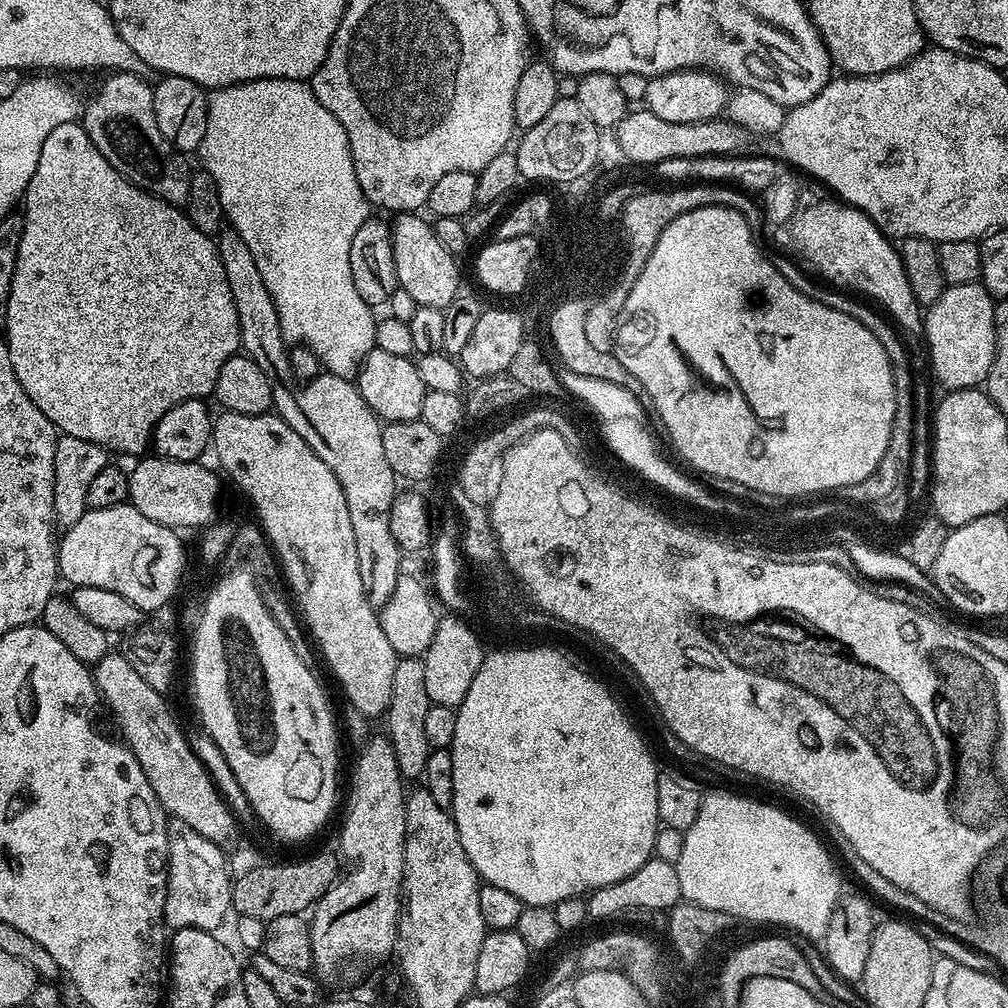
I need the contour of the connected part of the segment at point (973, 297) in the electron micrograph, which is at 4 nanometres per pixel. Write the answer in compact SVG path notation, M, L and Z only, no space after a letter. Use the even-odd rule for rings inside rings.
M979 282L947 285L938 302L927 305L922 336L928 339L932 372L944 390L974 388L987 381L996 349L995 313L994 297Z

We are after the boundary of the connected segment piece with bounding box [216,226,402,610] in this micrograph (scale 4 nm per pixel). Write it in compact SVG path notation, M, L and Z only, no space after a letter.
M231 226L225 227L219 233L216 240L216 249L220 251L222 258L222 270L226 270L226 282L230 286L230 294L234 298L234 310L238 310L238 326L240 327L240 342L243 351L261 368L268 379L276 382L272 386L272 402L275 411L301 438L334 470L334 478L338 478L338 486L342 486L342 494L346 494L346 510L350 510L350 526L354 526L354 546L358 546L358 574L362 574L362 586L366 590L366 598L373 608L379 610L394 594L398 578L402 575L400 557L402 551L391 536L390 514L392 503L398 495L398 477L392 471L390 462L386 462L386 453L382 446L382 421L374 410L362 398L359 387L351 379L334 376L331 374L319 374L312 381L301 383L295 392L279 380L288 380L291 370L288 361L289 349L280 323L278 322L278 310L274 306L274 300L270 290L266 290L266 282L262 282L262 273L258 270L258 262L254 262L254 254L250 254L250 246L242 242L242 234L238 234Z

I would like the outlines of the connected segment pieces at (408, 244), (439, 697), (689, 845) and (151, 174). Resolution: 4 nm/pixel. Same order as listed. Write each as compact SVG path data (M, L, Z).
M414 212L399 213L391 221L396 283L410 294L417 306L444 308L461 291L460 268L454 257L438 243L432 224Z
M444 614L436 621L434 638L430 638L430 646L423 654L426 666L426 694L429 704L450 706L457 709L466 698L466 690L470 690L470 682L474 682L474 674L482 666L486 648L480 645L476 632L456 614Z
M708 792L705 795L702 806L698 810L698 818L694 818L694 826L690 826L684 833L684 845L682 846L682 858L676 863L678 870L678 882L680 883L680 894L685 901L697 904L710 910L718 910L730 914L737 921L740 920L761 920L764 924L785 924L804 936L823 937L828 929L828 923L832 917L832 911L842 895L840 880L832 869L832 860L828 857L826 849L820 845L820 840L808 828L803 828L792 816L787 816L780 808L772 804L763 804L760 800L747 800L744 796L735 796L732 792Z
M112 72L100 84L92 101L82 108L82 123L90 142L98 146L102 158L114 166L139 188L152 196L162 198L167 204L187 205L192 172L185 153L178 151L158 130L154 118L153 85L147 84L136 72Z

